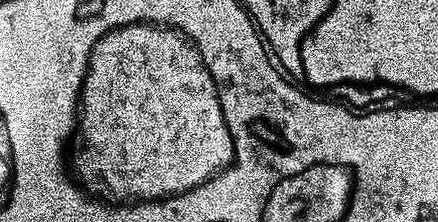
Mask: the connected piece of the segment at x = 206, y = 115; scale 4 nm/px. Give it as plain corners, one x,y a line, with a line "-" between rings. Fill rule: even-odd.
139,23
126,25
122,29
113,29
111,33
107,33
99,41
94,42
94,49
90,53
90,63
86,66
86,78
82,80
82,96
78,99
76,132
72,138
72,173
95,198
133,203
149,197
154,199
175,197
177,193
188,191
222,172
223,169
230,168
234,154
232,135
228,131
228,123
222,114
216,83
208,67
202,62
202,56
198,54
198,50
181,33
153,23
-
106,141
111,141
110,149
106,146

